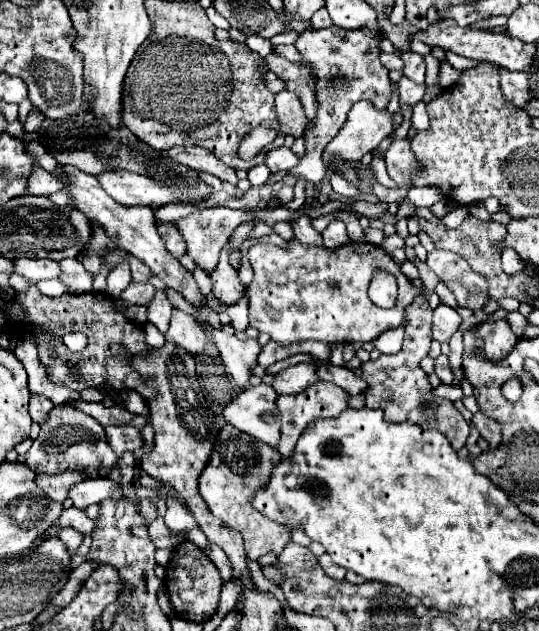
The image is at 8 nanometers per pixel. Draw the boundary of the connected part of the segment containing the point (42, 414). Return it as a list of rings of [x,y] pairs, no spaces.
[[[32,395],[30,397],[30,417],[32,421],[36,421],[38,425],[46,423],[48,419],[48,413],[52,411],[52,401],[46,399],[46,397],[40,397],[40,395]]]

